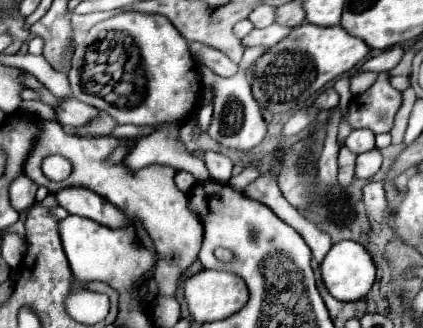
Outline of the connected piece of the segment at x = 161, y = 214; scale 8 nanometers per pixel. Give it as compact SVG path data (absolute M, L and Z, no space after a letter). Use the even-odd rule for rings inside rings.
M38 120L38 128L40 128L38 140L32 146L32 150L28 152L28 158L24 162L26 176L32 178L38 186L46 186L52 194L56 194L58 190L62 190L66 186L84 186L84 188L104 196L112 204L116 204L132 220L140 218L144 228L148 230L150 238L154 240L156 252L160 256L160 260L156 262L156 272L154 272L158 290L162 296L172 296L182 272L196 260L200 246L202 246L202 222L198 220L198 214L194 214L192 208L188 206L186 194L178 190L178 186L174 182L176 170L170 166L154 164L154 166L142 168L132 174L122 164L106 162L108 152L112 152L112 148L116 146L112 136L96 136L96 138L74 136L74 134L64 132L64 128L52 120ZM52 154L64 156L72 164L72 174L62 182L50 182L42 174L42 160Z

